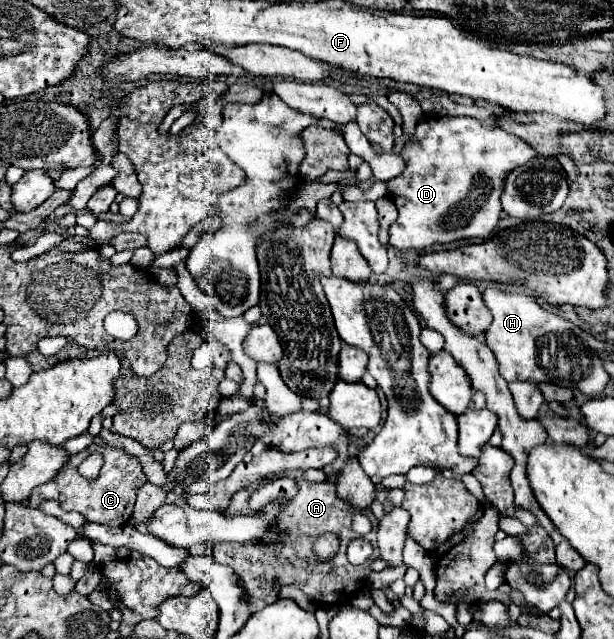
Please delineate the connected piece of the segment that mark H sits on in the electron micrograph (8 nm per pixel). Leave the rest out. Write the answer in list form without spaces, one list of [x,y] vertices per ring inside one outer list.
[[[490,287],[484,295],[484,303],[492,313],[492,325],[486,331],[486,345],[492,349],[498,365],[500,365],[500,375],[510,383],[510,381],[550,381],[546,371],[540,367],[538,361],[538,339],[548,335],[548,333],[568,333],[568,337],[580,337],[582,347],[590,347],[594,341],[594,335],[584,333],[582,329],[574,327],[570,321],[560,319],[558,315],[542,309],[532,297],[524,293],[508,293],[500,291],[496,287]]]

